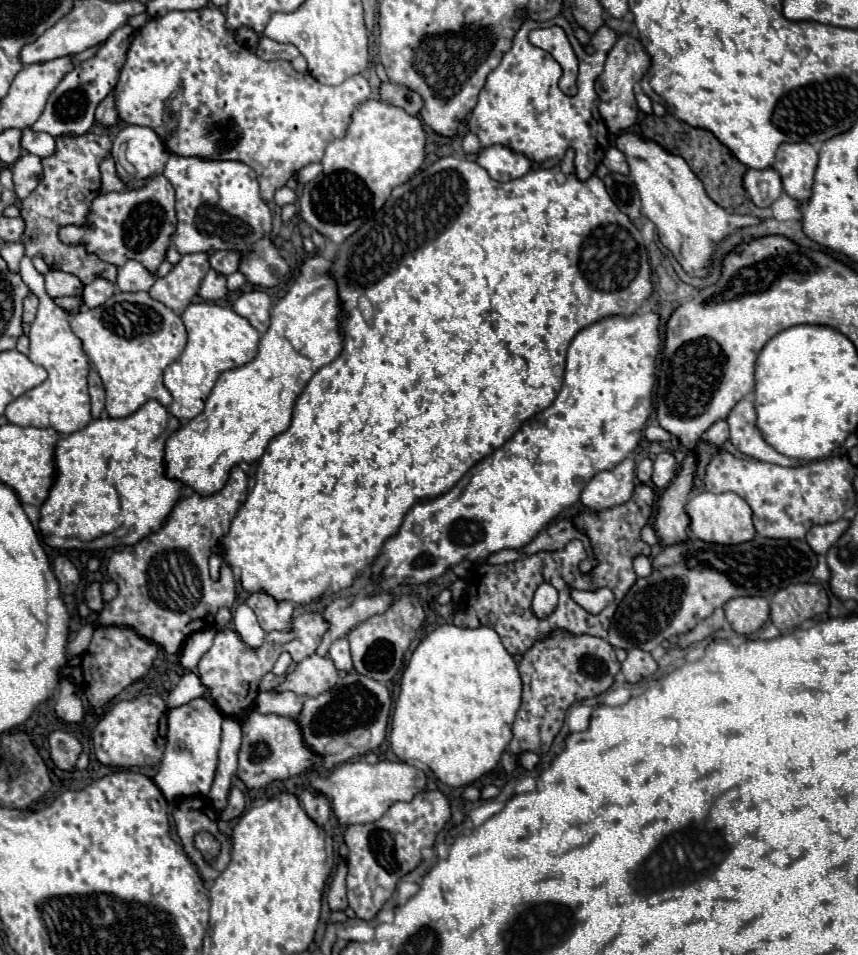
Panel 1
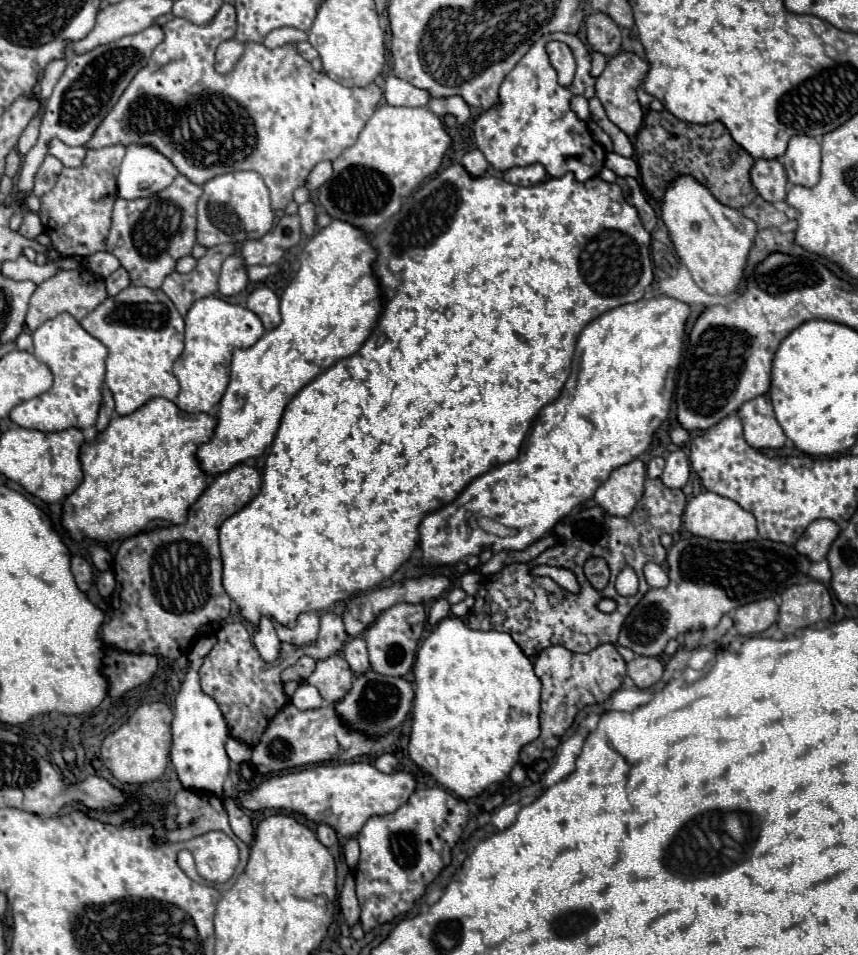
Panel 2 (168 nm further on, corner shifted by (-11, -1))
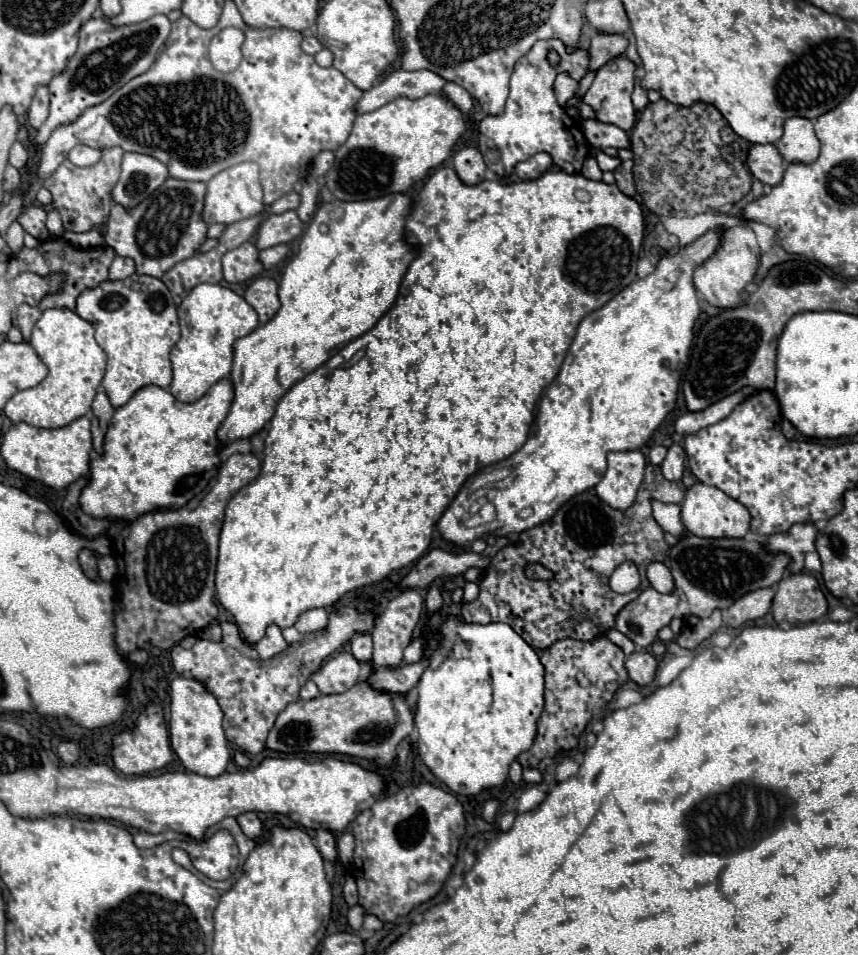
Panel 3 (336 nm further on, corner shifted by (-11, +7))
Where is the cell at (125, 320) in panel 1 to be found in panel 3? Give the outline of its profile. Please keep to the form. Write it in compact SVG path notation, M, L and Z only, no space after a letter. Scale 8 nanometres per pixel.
M139 273L121 281L107 279L79 295L77 315L97 325L95 341L107 353L107 371L101 385L113 407L125 405L145 385L169 387L173 377L169 351L179 341L179 319L173 297L161 279Z

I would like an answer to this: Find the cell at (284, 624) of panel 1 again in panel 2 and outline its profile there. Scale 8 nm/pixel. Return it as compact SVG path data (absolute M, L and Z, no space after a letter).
M301 613L297 617L295 627L285 627L275 621L275 631L281 641L293 643L293 645L307 645L315 641L319 633L319 615L317 613Z

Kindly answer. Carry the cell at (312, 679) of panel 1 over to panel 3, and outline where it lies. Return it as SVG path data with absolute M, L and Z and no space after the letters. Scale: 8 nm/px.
M343 651L329 657L321 665L321 669L317 669L311 675L311 681L319 687L321 693L329 695L329 693L349 691L359 681L359 675L361 675L359 661L351 653Z

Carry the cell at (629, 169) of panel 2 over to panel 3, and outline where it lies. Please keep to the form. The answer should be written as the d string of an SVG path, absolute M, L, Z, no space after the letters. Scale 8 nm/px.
M599 151L595 159L597 159L597 165L599 165L601 171L615 171L619 167L619 163L621 163L617 157L609 157L603 151Z

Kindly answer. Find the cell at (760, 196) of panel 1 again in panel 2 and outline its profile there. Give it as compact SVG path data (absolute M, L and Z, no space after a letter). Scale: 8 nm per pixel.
M777 159L755 161L755 165L751 169L751 181L753 181L753 187L757 189L757 193L765 201L769 201L769 203L785 201L785 197L787 197L787 175L785 175L783 165Z

